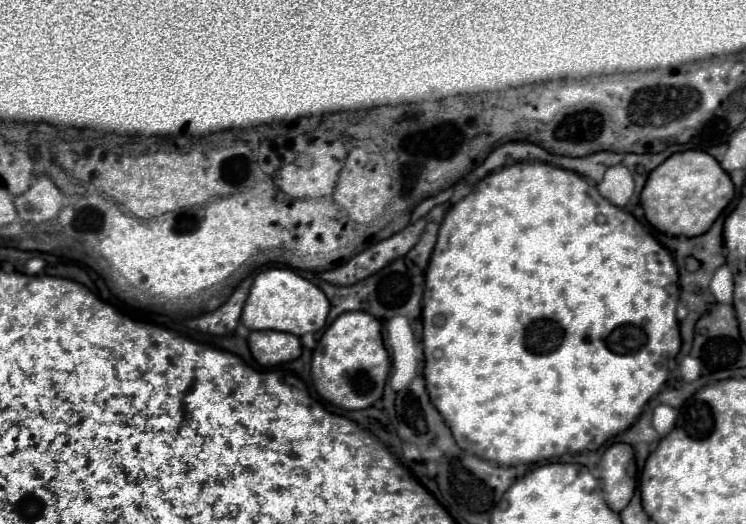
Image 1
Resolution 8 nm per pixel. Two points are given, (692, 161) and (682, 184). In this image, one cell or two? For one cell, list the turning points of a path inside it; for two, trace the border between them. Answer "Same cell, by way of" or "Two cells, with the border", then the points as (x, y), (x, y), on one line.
Same cell, by way of (685, 170)

